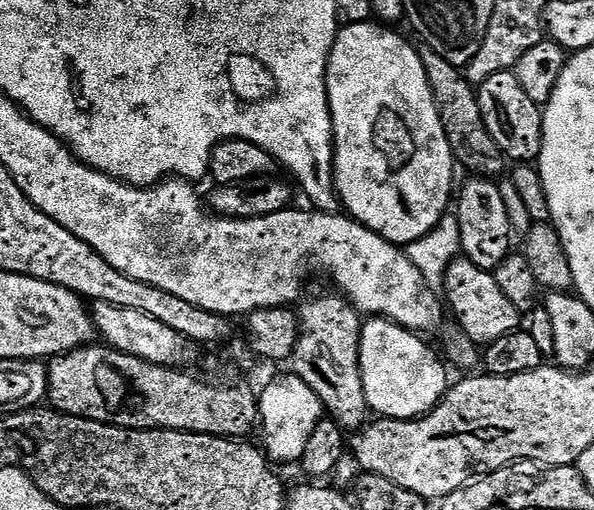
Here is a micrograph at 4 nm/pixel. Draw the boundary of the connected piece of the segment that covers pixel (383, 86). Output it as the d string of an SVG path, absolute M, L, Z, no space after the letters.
M375 21L358 23L348 27L340 26L335 37L335 44L331 46L331 56L327 62L327 104L331 110L331 134L335 149L335 193L339 196L342 210L350 218L356 219L358 223L362 223L373 233L380 235L382 239L388 239L390 243L396 245L406 245L425 237L442 221L443 216L448 214L449 204L453 199L451 174L457 171L457 164L451 155L449 142L446 140L445 131L442 129L434 95L430 91L425 66L422 64L418 50L414 46L411 48L395 32L395 29L387 25L380 25Z

